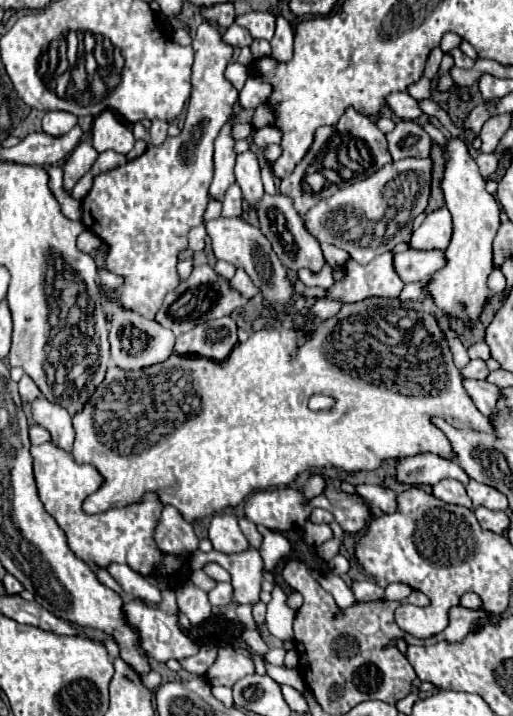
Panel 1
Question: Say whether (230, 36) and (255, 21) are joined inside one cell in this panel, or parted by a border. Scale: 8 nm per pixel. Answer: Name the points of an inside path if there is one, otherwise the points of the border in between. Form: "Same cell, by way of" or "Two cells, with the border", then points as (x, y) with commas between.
Two cells, with the border (235, 22), (237, 23), (237, 25), (240, 25), (241, 27), (245, 27), (245, 29), (248, 29), (249, 33), (254, 37), (254, 39)

